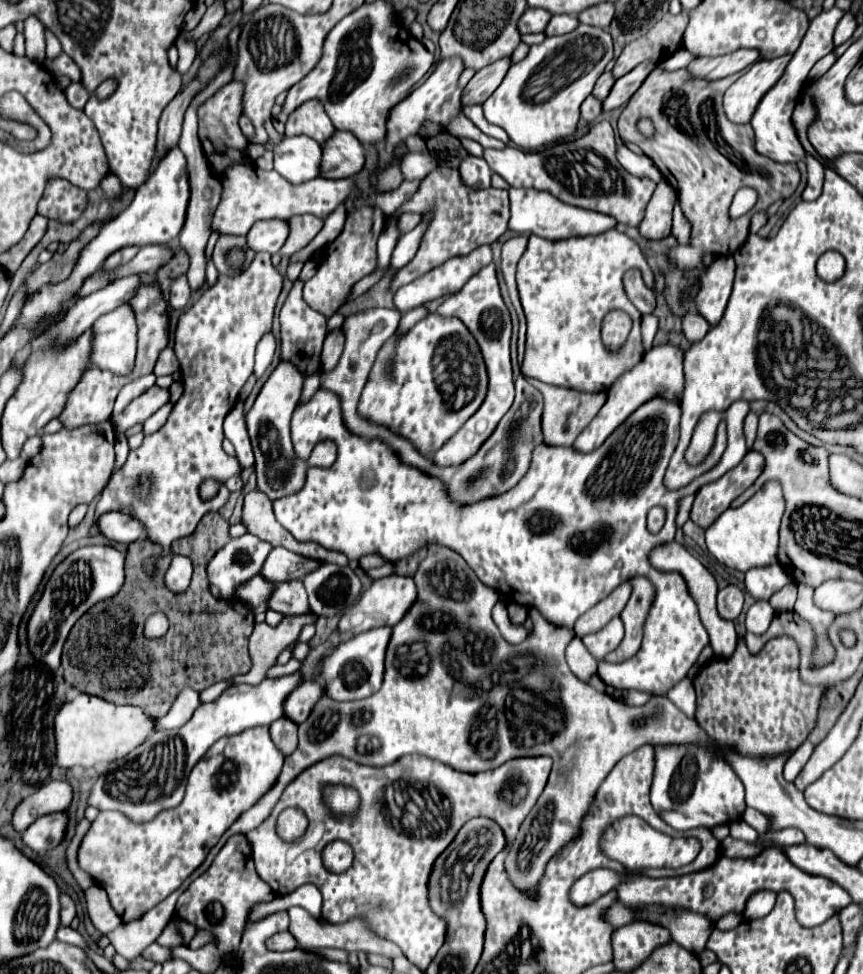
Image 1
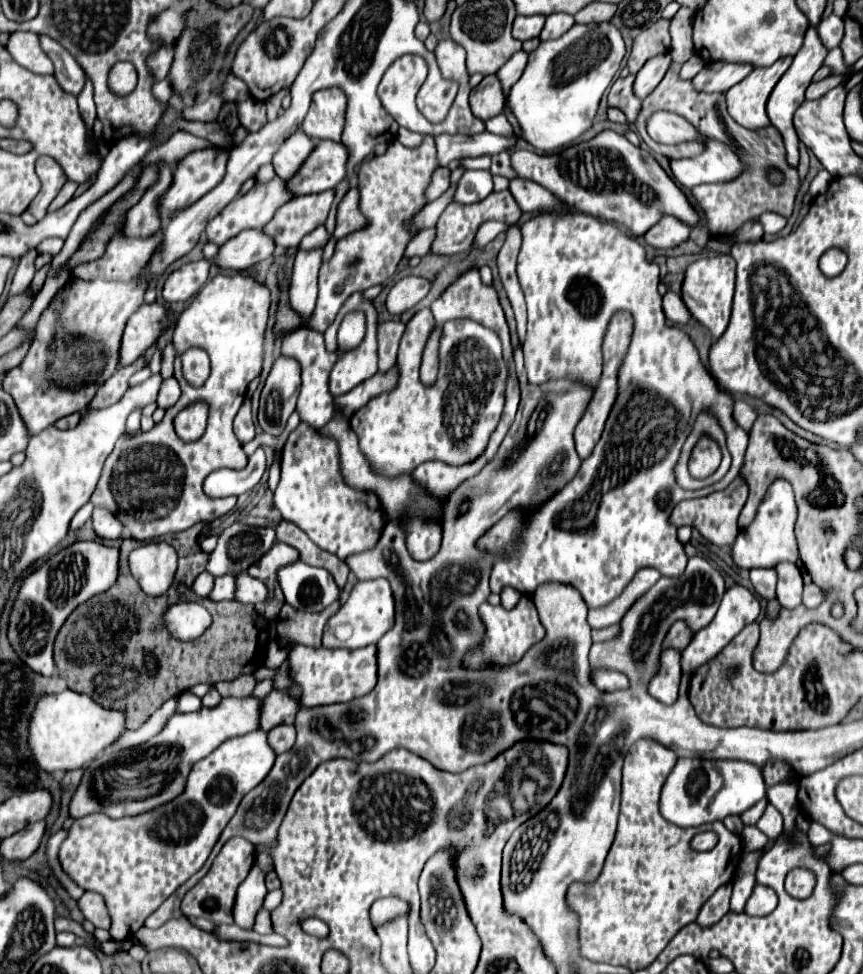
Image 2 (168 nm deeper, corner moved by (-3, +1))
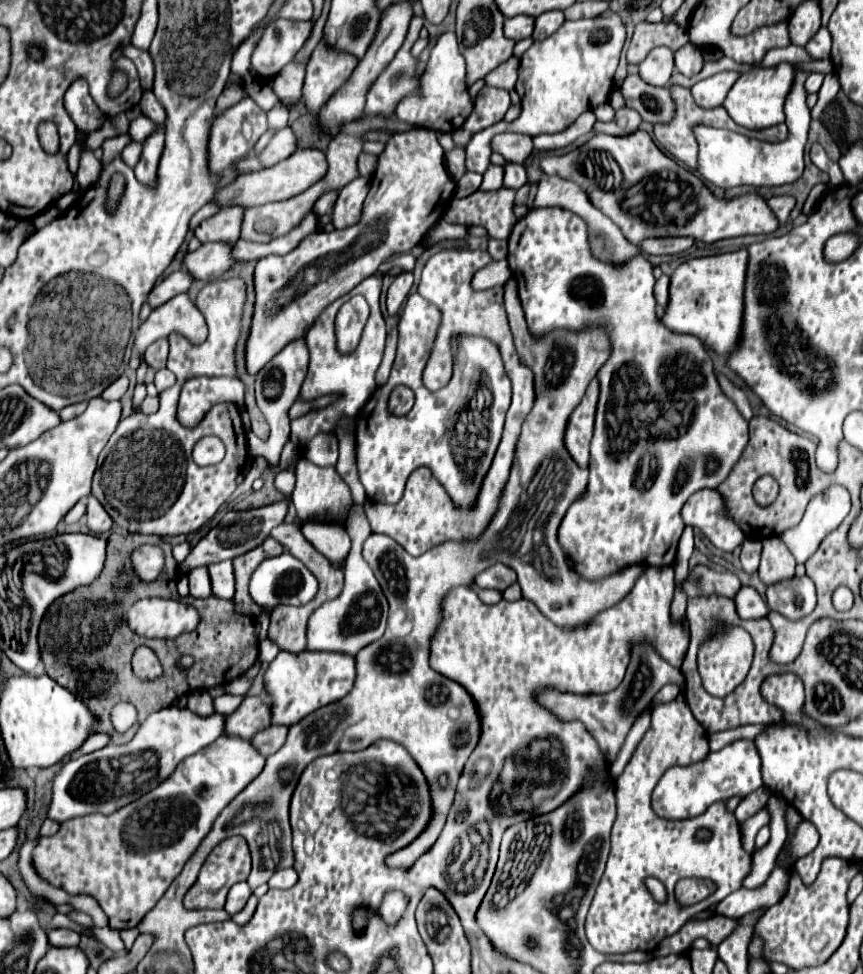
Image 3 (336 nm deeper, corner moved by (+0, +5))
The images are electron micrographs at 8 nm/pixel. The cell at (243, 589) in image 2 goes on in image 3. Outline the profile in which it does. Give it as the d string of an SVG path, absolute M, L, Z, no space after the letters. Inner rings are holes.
M231 560L211 564L209 566L209 574L211 574L213 596L225 598L225 600L233 600L235 580L233 580L233 564L231 564Z

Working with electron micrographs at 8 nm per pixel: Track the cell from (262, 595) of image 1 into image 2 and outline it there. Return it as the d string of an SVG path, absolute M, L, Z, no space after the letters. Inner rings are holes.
M220 576L214 578L214 588L208 594L210 600L232 600L234 598L234 576Z

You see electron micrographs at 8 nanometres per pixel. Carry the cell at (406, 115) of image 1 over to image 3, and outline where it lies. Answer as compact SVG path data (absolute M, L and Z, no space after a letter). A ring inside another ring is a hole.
M441 34L431 48L429 62L420 80L419 90L406 96L397 104L397 118L417 128L429 128L435 132L455 132L465 124L473 112L469 86L465 84L465 58L459 52L455 34Z

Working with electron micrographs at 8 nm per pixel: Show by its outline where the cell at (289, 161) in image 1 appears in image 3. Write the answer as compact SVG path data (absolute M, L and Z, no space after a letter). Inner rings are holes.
M287 126L283 130L279 130L273 140L267 144L267 148L261 152L261 156L257 158L249 158L249 160L241 160L237 164L237 168L241 172L247 172L247 170L261 170L261 168L269 168L269 166L275 166L279 164L281 160L289 158L293 152L297 150L297 138L293 134L293 130Z

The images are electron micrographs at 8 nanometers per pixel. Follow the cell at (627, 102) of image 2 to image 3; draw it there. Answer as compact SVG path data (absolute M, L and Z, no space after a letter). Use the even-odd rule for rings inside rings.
M627 76L619 88L625 104L641 114L645 122L667 122L673 118L673 102L669 88L655 88L645 84L639 76Z

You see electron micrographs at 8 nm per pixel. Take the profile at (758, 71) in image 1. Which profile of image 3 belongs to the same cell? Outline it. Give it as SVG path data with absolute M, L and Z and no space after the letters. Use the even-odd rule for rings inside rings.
M781 62L771 68L755 66L749 72L739 76L739 80L729 90L723 106L729 112L729 116L739 126L745 126L745 128L759 130L759 128L769 128L769 126L781 124L785 120L783 102L791 88L791 80L793 80L793 64L789 64L789 62Z

